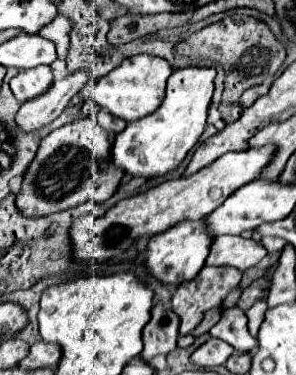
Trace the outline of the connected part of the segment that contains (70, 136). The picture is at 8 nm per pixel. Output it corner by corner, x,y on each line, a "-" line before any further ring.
95,117
77,119
49,133
25,173
21,193
17,195
17,207
25,217
43,217
57,211
77,207
89,199
95,203
107,201
119,187
123,169
115,167
111,159
111,147
115,133
105,131

